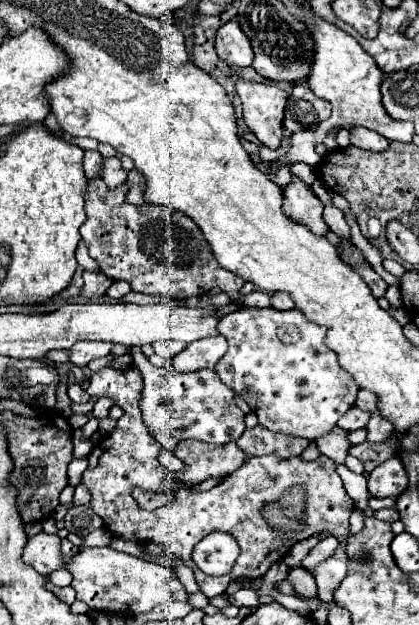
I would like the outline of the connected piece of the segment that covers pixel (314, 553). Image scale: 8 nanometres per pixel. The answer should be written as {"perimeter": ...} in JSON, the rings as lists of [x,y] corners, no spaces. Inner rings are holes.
{"perimeter":[[[332,536],[321,540],[314,548],[312,548],[312,550],[310,550],[306,558],[302,560],[302,566],[304,566],[306,570],[312,570],[318,562],[322,562],[322,560],[330,557],[339,544],[340,542]]]}

